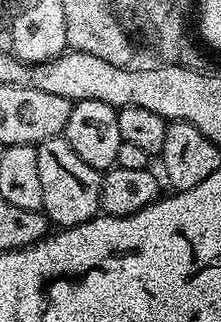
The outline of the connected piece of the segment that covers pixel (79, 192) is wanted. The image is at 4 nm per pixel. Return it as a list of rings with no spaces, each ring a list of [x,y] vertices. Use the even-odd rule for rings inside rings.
[[[62,136],[37,142],[35,148],[38,152],[38,177],[42,180],[43,213],[48,215],[49,223],[67,228],[97,217],[101,213],[101,171],[90,168],[86,160],[81,160]]]

